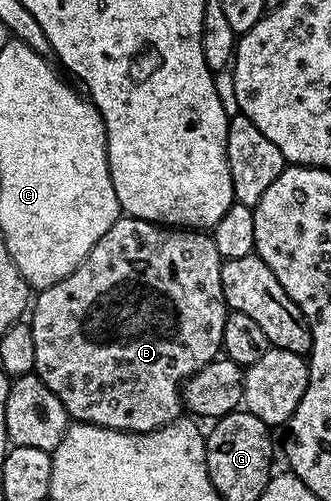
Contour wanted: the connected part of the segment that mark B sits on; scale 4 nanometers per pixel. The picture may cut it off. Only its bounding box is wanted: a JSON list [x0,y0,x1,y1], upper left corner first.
[29,217,228,433]

